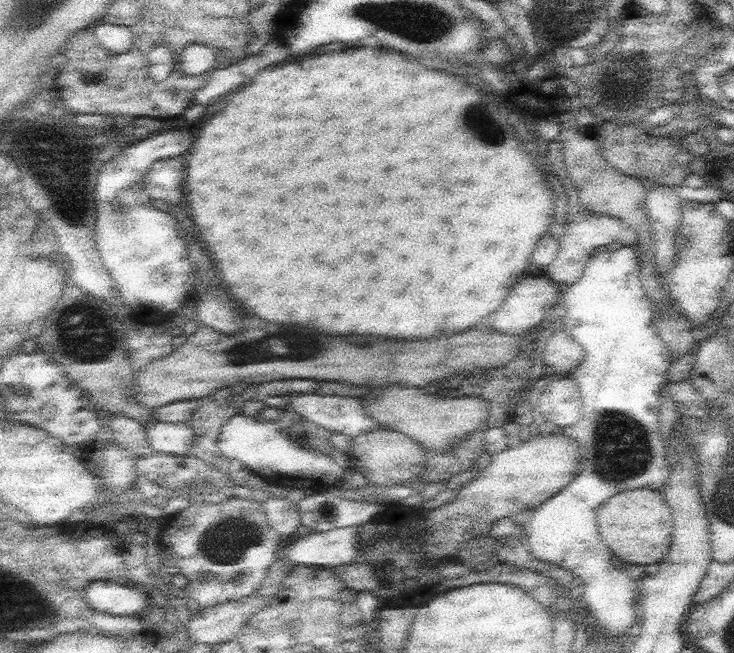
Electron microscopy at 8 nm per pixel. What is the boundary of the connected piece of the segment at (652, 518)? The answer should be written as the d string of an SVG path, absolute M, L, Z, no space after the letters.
M652 488L612 496L598 510L598 526L606 546L610 546L616 556L630 565L659 563L670 551L673 534L672 508L666 504L664 494Z

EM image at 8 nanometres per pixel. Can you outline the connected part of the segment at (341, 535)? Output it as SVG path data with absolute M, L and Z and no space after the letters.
M361 526L334 528L328 532L314 532L292 542L282 555L292 566L328 567L351 566L361 560L358 533Z

